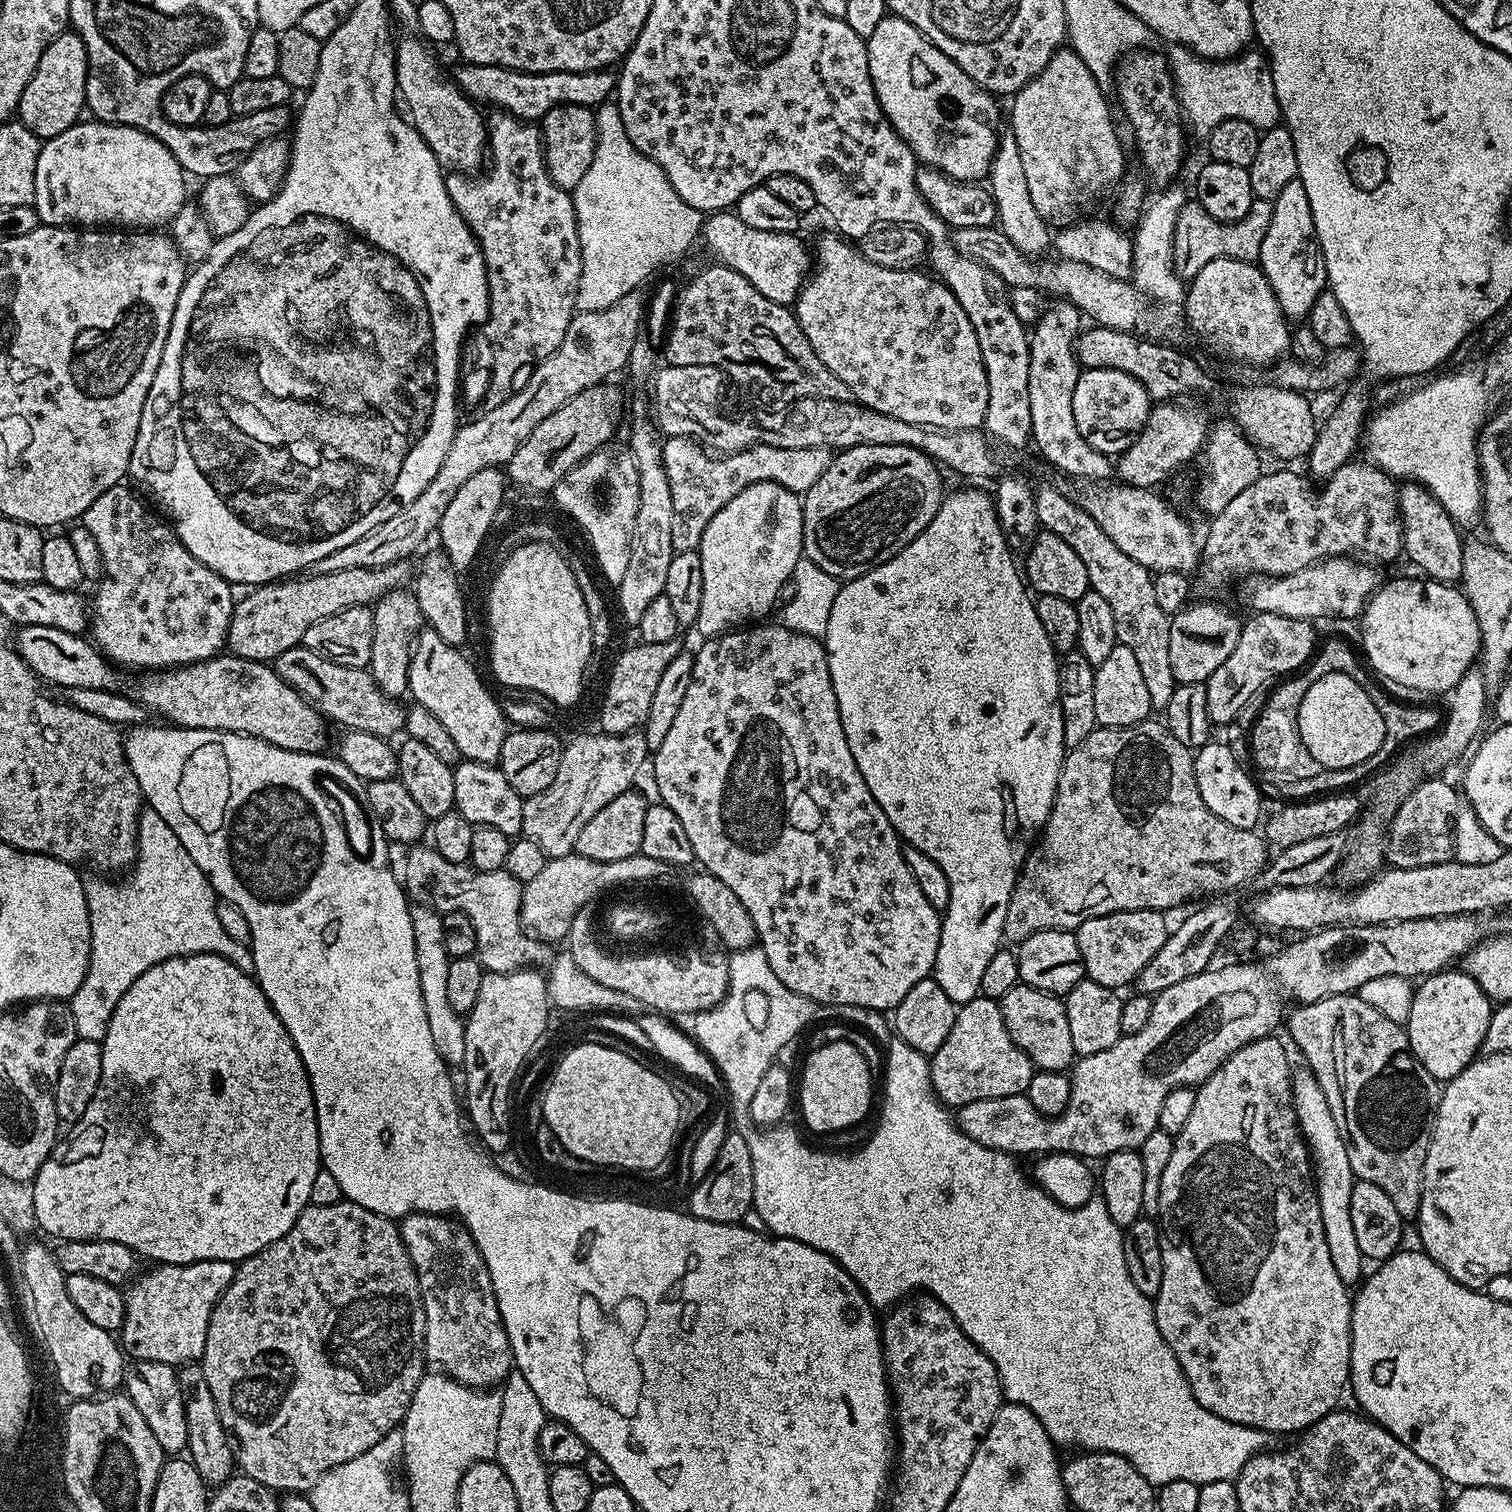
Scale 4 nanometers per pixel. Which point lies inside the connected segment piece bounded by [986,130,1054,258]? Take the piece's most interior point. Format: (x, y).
(1018, 218)

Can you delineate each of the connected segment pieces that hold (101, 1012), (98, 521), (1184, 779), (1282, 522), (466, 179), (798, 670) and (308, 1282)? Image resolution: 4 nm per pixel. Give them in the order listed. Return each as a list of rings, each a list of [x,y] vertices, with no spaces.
[[[157,812],[154,822],[150,818],[140,818],[136,862],[121,884],[115,884],[112,878],[89,879],[85,883],[90,914],[90,966],[86,978],[82,978],[82,986],[78,986],[70,1001],[79,1039],[103,1042],[110,1018],[118,1002],[122,1002],[122,994],[126,994],[150,966],[175,956],[215,952],[239,964],[243,972],[254,973],[251,947],[234,942],[218,920],[218,897],[212,884],[202,880],[202,892],[196,892],[196,874],[192,874],[192,870],[188,872],[190,878],[184,882],[184,862],[178,860],[178,856],[185,854],[174,848],[174,838],[170,838],[170,844],[164,840],[160,844],[156,838],[160,828],[164,830],[165,826]]]
[[[118,483],[110,490],[106,490],[106,494],[98,494],[98,498],[94,498],[94,502],[90,502],[90,506],[85,510],[82,517],[82,527],[90,530],[90,534],[94,534],[94,542],[98,542],[104,563],[103,573],[95,585],[95,588],[97,587],[96,597],[90,600],[91,639],[113,665],[125,664],[128,668],[144,668],[140,670],[178,668],[186,664],[197,664],[203,660],[210,660],[213,656],[221,655],[228,643],[228,627],[230,626],[234,603],[233,585],[229,584],[227,580],[223,580],[217,572],[210,570],[202,562],[198,562],[198,558],[194,558],[194,554],[190,554],[190,550],[186,550],[184,543],[176,536],[175,527],[171,523],[163,524],[130,489],[124,487],[123,483]]]
[[[1149,718],[1140,724],[1121,728],[1097,726],[1090,734],[1090,738],[1086,738],[1086,742],[1082,742],[1076,748],[1067,749],[1064,765],[1060,768],[1056,797],[1052,803],[1048,820],[1038,839],[1033,843],[1028,857],[1024,860],[1020,876],[1016,879],[1016,885],[1010,894],[1010,906],[1006,906],[1005,941],[1019,942],[1030,938],[1030,934],[1041,932],[1047,928],[1074,930],[1082,922],[1102,914],[1142,910],[1143,908],[1169,910],[1168,908],[1176,908],[1179,904],[1186,903],[1191,896],[1200,896],[1203,892],[1228,894],[1231,888],[1245,887],[1249,883],[1248,836],[1253,829],[1230,826],[1230,822],[1222,822],[1222,818],[1218,818],[1218,814],[1211,812],[1206,806],[1206,802],[1202,802],[1202,794],[1198,794],[1198,782],[1192,765],[1193,753],[1186,746],[1182,746],[1182,742],[1178,742],[1178,738],[1171,736],[1163,723],[1155,724],[1154,721],[1155,719]]]
[[[1349,462],[1341,466],[1337,472],[1331,473],[1327,477],[1324,489],[1321,492],[1315,492],[1312,484],[1304,476],[1299,476],[1296,472],[1272,472],[1262,474],[1257,478],[1252,486],[1247,486],[1246,490],[1235,496],[1229,504],[1222,509],[1222,512],[1213,515],[1210,528],[1206,538],[1204,537],[1201,549],[1202,572],[1205,572],[1208,580],[1212,584],[1228,580],[1230,578],[1238,578],[1244,574],[1245,576],[1255,574],[1258,576],[1285,576],[1286,574],[1294,574],[1298,570],[1302,570],[1306,566],[1315,564],[1322,560],[1327,560],[1329,556],[1351,556],[1353,558],[1367,558],[1369,561],[1376,560],[1396,560],[1401,559],[1404,551],[1404,523],[1400,521],[1400,507],[1398,506],[1398,484],[1393,477],[1387,476],[1382,469],[1376,467],[1370,462],[1364,464],[1356,464],[1357,462]]]
[[[496,110],[491,114],[493,116],[489,115],[486,120],[488,143],[484,176],[449,171],[445,175],[444,185],[454,210],[458,210],[466,226],[473,232],[485,260],[489,312],[482,331],[488,339],[487,347],[498,346],[506,350],[511,369],[515,373],[523,373],[529,366],[554,354],[554,350],[562,346],[562,338],[566,338],[566,330],[578,311],[576,295],[582,274],[582,246],[571,191],[559,188],[548,173],[541,129],[535,123],[521,120],[519,116],[511,116],[509,112]]]
[[[760,622],[755,626],[724,632],[721,636],[705,639],[704,645],[695,649],[690,686],[682,697],[682,706],[666,738],[662,738],[662,746],[654,749],[650,760],[650,772],[652,768],[656,792],[660,795],[657,797],[670,806],[674,814],[678,814],[686,835],[690,837],[690,846],[694,846],[695,863],[718,878],[718,882],[726,882],[726,886],[738,894],[738,902],[746,906],[750,918],[754,918],[758,947],[766,954],[770,970],[778,974],[782,986],[790,986],[794,994],[802,994],[816,1006],[845,1004],[848,1008],[892,1010],[918,982],[929,979],[935,969],[942,916],[937,908],[926,902],[926,894],[922,894],[918,882],[914,882],[914,874],[910,874],[910,866],[906,866],[900,835],[894,830],[890,818],[882,814],[882,806],[874,802],[854,762],[854,754],[850,754],[850,746],[842,730],[834,682],[830,678],[828,651],[815,636],[795,632],[780,622],[768,623]]]
[[[347,1198],[330,1206],[309,1203],[300,1212],[294,1226],[290,1226],[290,1230],[282,1234],[282,1238],[270,1242],[270,1246],[236,1264],[236,1273],[230,1286],[226,1286],[210,1314],[204,1355],[200,1357],[198,1365],[204,1371],[206,1383],[217,1404],[221,1424],[238,1449],[235,1463],[239,1471],[277,1493],[308,1494],[318,1478],[322,1478],[322,1474],[326,1474],[334,1466],[342,1466],[342,1462],[350,1462],[350,1458],[366,1454],[366,1450],[382,1442],[386,1434],[397,1431],[404,1423],[404,1416],[414,1398],[414,1390],[418,1390],[418,1382],[426,1374],[425,1330],[426,1314],[418,1274],[400,1237],[397,1221],[367,1212]]]

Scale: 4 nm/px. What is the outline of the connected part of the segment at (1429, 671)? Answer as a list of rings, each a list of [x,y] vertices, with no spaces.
[[[1419,579],[1381,583],[1364,605],[1363,613],[1359,617],[1360,636],[1364,639],[1364,652],[1369,660],[1367,663],[1377,677],[1385,676],[1412,692],[1446,694],[1451,688],[1458,686],[1458,682],[1477,663],[1481,655],[1478,618],[1468,597],[1459,587],[1442,584],[1438,580]]]

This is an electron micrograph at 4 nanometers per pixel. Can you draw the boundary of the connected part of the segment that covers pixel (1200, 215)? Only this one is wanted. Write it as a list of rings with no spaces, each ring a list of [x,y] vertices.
[[[1253,199],[1252,209],[1233,224],[1218,222],[1202,210],[1202,206],[1195,202],[1185,203],[1178,214],[1178,222],[1174,226],[1174,250],[1172,264],[1181,280],[1191,282],[1202,270],[1202,266],[1214,262],[1214,258],[1234,258],[1235,260],[1259,261],[1262,241],[1266,239],[1266,230],[1270,230],[1272,217],[1272,201]]]

